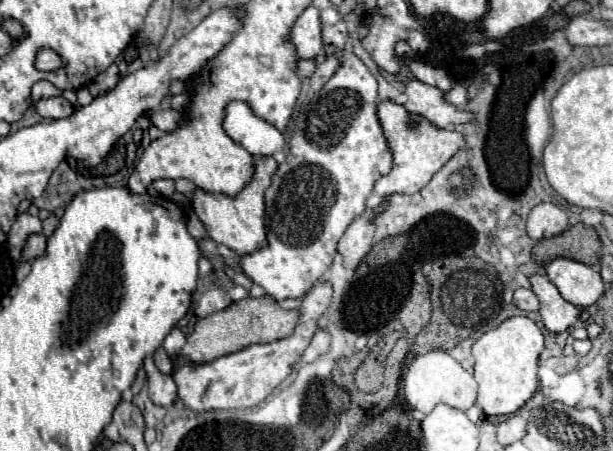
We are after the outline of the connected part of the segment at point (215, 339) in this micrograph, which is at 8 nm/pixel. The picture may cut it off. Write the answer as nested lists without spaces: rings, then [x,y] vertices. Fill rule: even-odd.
[[[271,296],[261,298],[245,298],[233,302],[229,308],[215,312],[195,324],[195,330],[187,336],[187,342],[181,350],[181,356],[187,358],[191,364],[213,362],[221,356],[239,352],[251,344],[267,344],[277,342],[293,334],[297,326],[299,312],[297,310],[283,310]]]

